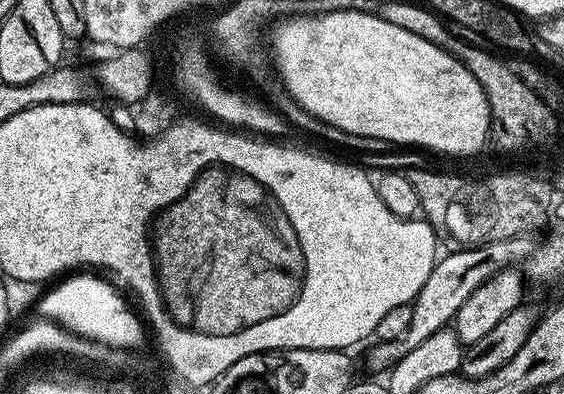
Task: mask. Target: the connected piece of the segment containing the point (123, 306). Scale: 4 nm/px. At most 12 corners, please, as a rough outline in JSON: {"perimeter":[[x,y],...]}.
{"perimeter":[[76,273],[38,303],[41,316],[117,349],[144,331],[108,282]]}

